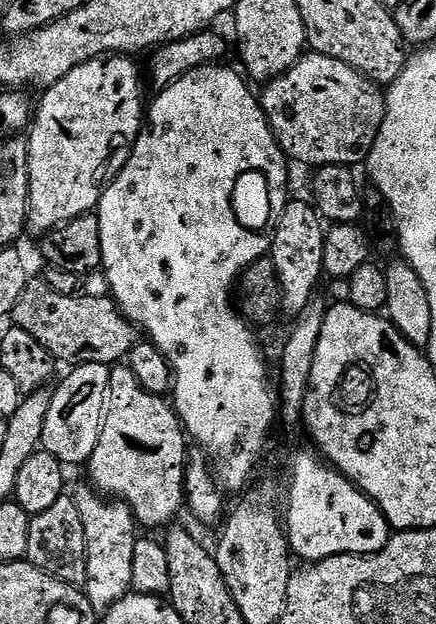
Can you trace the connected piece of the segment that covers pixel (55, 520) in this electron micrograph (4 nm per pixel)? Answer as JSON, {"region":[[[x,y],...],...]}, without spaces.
{"region":[[[64,494],[49,510],[31,517],[29,526],[29,546],[25,557],[26,563],[57,578],[66,584],[76,586],[87,582],[87,547],[85,546],[85,526],[81,526],[81,514],[74,499]]]}

